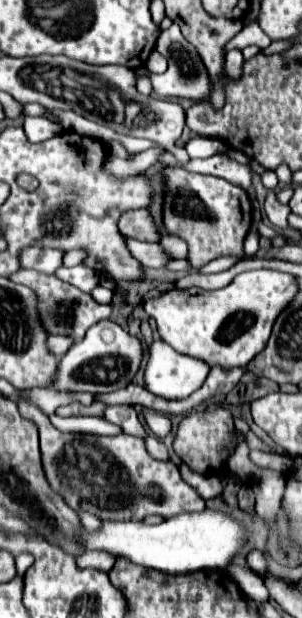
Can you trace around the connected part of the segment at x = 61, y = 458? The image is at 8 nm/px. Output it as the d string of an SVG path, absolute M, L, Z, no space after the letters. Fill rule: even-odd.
M19 402L19 412L35 422L41 440L41 460L45 476L55 492L59 492L71 508L83 508L95 514L101 520L143 520L147 514L159 514L163 518L171 518L181 512L197 512L205 508L205 500L181 480L179 468L173 462L155 460L147 448L145 440L131 436L131 434L117 434L117 436L79 436L79 434L63 434L59 432L49 418L35 406L27 402ZM69 446L77 446L77 456L69 458Z

